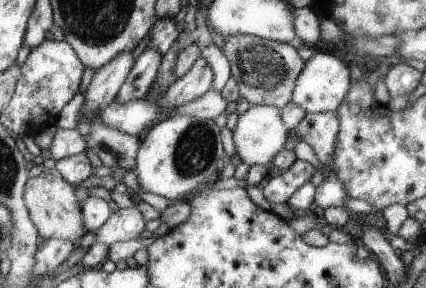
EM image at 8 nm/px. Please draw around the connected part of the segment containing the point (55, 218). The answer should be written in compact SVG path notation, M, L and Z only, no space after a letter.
M56 168L44 169L36 177L29 177L24 187L23 199L41 239L80 242L88 233L82 220L82 203L78 202L76 187L72 186Z

